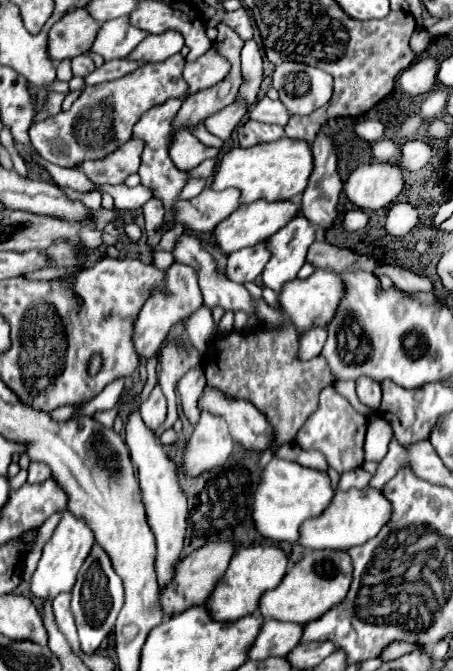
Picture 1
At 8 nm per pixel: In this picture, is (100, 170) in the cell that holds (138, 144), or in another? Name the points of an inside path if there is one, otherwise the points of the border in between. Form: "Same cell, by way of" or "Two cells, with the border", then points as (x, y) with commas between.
Same cell, by way of (120, 158)

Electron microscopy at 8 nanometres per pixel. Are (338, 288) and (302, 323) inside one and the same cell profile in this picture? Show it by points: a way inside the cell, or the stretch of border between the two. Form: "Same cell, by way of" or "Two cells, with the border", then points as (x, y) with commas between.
Same cell, by way of (313, 297)

